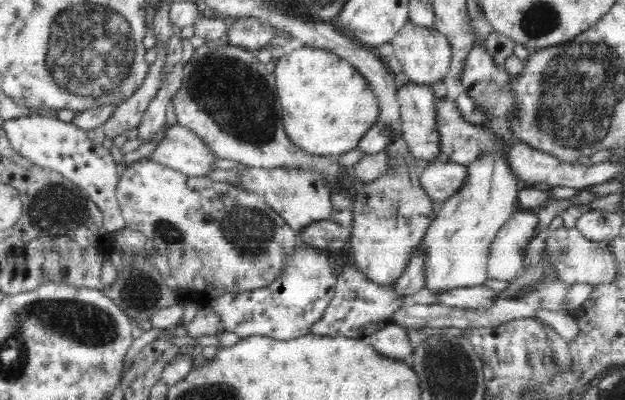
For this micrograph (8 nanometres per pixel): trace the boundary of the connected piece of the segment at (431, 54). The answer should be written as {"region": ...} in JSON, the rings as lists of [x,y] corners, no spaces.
{"region":[[[410,21],[405,24],[390,42],[394,48],[394,55],[399,61],[400,68],[411,83],[431,85],[437,80],[444,80],[449,73],[452,50],[445,35],[429,27],[421,27]]]}

